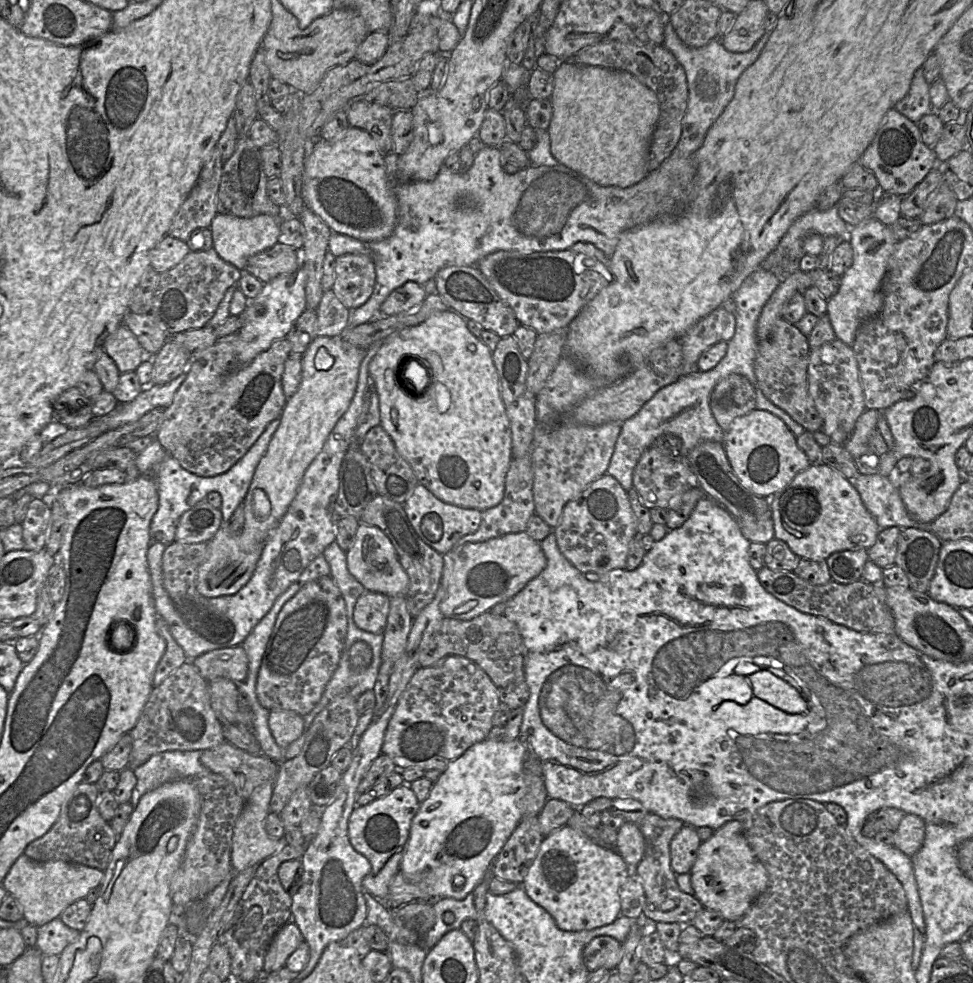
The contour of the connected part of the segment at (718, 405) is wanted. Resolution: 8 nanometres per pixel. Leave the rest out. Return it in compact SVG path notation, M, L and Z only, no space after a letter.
M732 373L719 381L710 396L710 408L726 432L733 421L756 408L756 392L743 375Z

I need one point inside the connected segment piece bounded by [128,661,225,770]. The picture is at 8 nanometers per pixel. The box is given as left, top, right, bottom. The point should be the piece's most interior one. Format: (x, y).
(178, 716)

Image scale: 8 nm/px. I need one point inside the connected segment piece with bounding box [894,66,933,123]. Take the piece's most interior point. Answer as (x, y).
(917, 103)

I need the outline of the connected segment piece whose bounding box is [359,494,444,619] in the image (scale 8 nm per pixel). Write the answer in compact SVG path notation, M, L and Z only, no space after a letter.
M377 494L364 509L360 523L381 529L390 539L409 577L407 608L414 619L434 599L442 579L444 556L425 543L411 525L403 505Z

